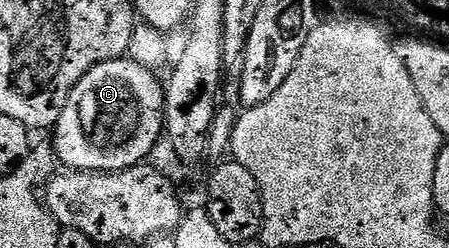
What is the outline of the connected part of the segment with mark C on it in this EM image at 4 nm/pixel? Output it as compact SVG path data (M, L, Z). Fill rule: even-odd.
M128 56L120 57L107 63L99 63L75 83L71 95L67 99L67 107L63 107L63 115L59 115L52 130L51 144L57 152L57 160L66 170L99 171L114 173L140 165L145 157L163 137L165 127L165 87L154 70L143 67L138 61Z

